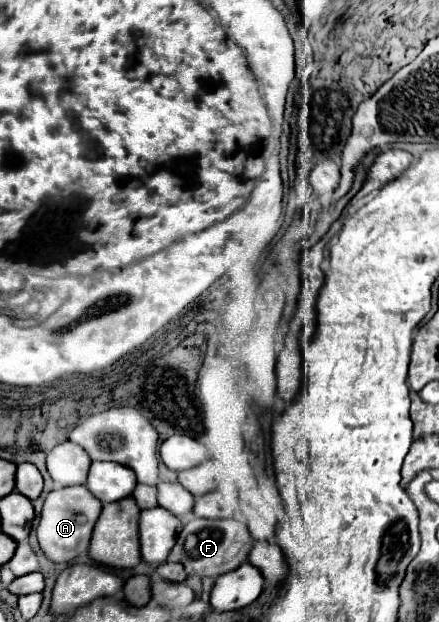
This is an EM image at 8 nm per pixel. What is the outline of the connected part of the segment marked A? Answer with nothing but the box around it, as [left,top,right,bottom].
[37,485,101,563]

